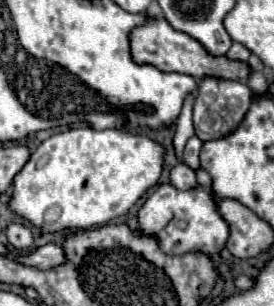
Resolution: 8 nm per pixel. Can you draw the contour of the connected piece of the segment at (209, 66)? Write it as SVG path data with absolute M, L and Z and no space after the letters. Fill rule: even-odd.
M148 17L144 25L134 27L130 31L130 55L138 65L152 65L160 71L176 71L176 73L186 73L192 77L204 77L204 75L214 75L214 77L224 77L224 79L246 79L248 77L248 65L230 61L226 57L212 57L206 53L206 49L192 39L190 35L176 31L166 19L156 19Z

